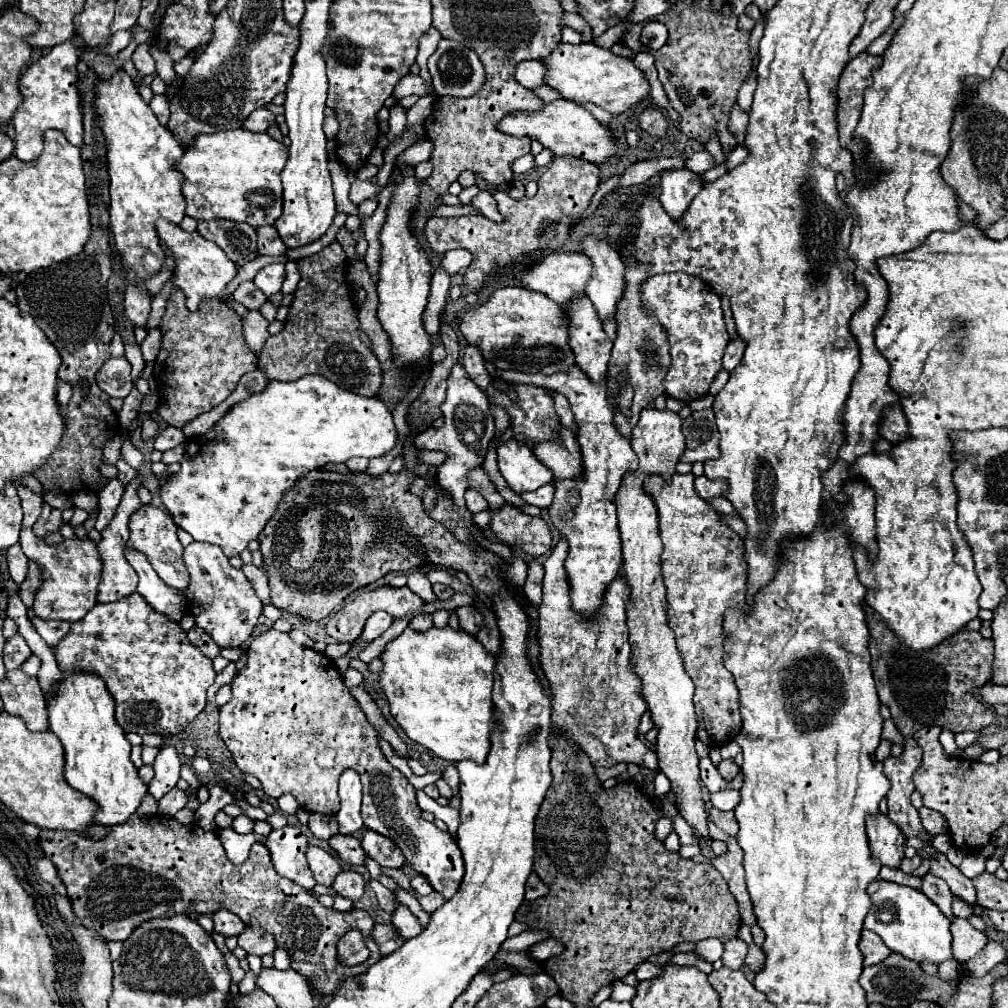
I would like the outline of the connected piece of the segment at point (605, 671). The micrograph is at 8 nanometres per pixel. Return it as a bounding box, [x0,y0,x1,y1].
[539,536,657,768]

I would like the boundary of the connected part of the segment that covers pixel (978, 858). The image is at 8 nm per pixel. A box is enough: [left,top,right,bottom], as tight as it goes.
[959,854,985,878]

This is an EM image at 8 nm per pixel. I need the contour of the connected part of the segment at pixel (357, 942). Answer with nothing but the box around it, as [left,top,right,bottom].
[337,930,369,966]

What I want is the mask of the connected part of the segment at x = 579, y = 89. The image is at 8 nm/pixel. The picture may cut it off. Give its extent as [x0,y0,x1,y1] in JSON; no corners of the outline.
[543,44,651,116]

